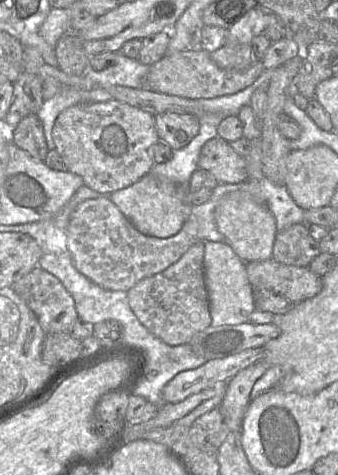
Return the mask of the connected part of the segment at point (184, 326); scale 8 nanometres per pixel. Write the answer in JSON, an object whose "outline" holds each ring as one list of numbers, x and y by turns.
{"outline":[[205,242,195,243,177,262,160,273,140,280,127,291,130,308,138,320,170,346,188,344,194,335,211,325,204,279]]}

